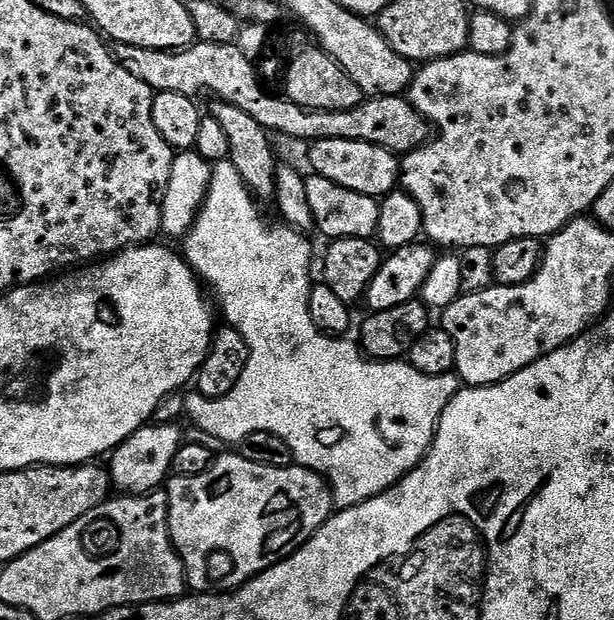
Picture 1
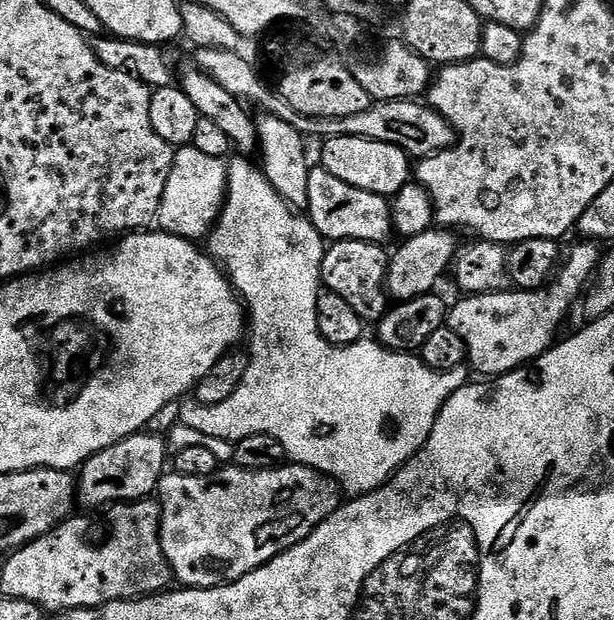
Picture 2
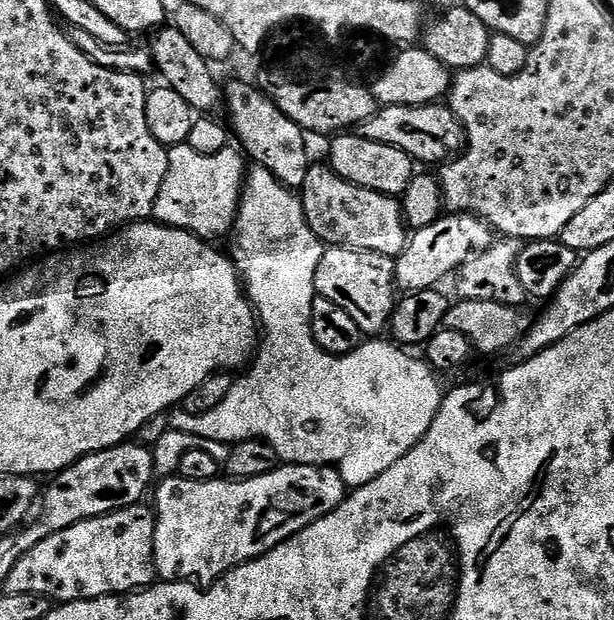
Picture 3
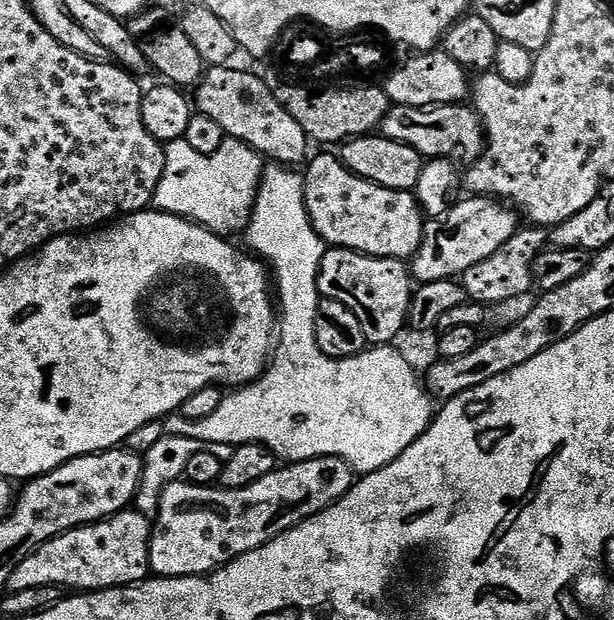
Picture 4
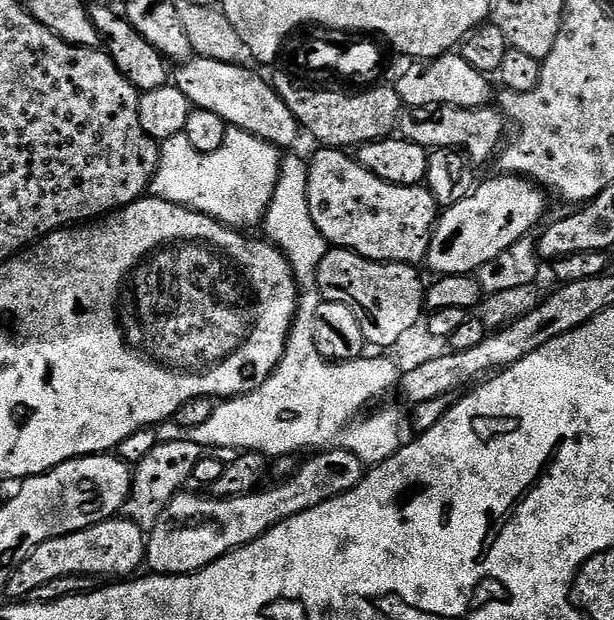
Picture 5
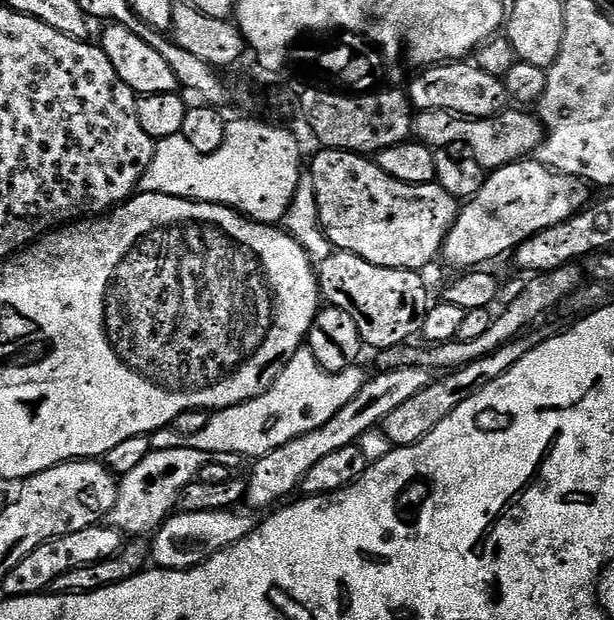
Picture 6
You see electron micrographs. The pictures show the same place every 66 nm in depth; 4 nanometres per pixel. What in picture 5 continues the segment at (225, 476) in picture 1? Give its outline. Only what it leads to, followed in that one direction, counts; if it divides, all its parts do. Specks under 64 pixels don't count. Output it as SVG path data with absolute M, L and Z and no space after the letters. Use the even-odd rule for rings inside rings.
M343 446L317 451L308 458L291 476L276 482L280 484L254 491L249 496L229 500L217 500L207 495L175 496L166 510L162 510L162 518L158 518L152 531L147 533L147 567L152 567L149 569L158 576L186 576L189 572L202 570L235 548L254 542L266 534L266 530L278 526L278 522L354 490L366 471L365 464Z

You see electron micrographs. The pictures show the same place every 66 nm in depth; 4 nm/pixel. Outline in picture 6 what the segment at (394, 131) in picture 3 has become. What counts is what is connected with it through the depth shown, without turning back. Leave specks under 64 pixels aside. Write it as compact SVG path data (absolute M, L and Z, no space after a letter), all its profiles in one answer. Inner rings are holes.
M512 106L499 112L496 116L474 120L470 116L458 116L455 112L447 112L446 110L417 111L412 122L412 130L419 143L427 144L433 150L448 150L453 146L463 146L471 152L472 157L478 162L478 166L482 166L485 170L491 170L507 164L515 164L518 160L531 157L540 147L540 143L544 140L544 123L540 121L539 115L532 113L531 116L528 112L531 111Z

